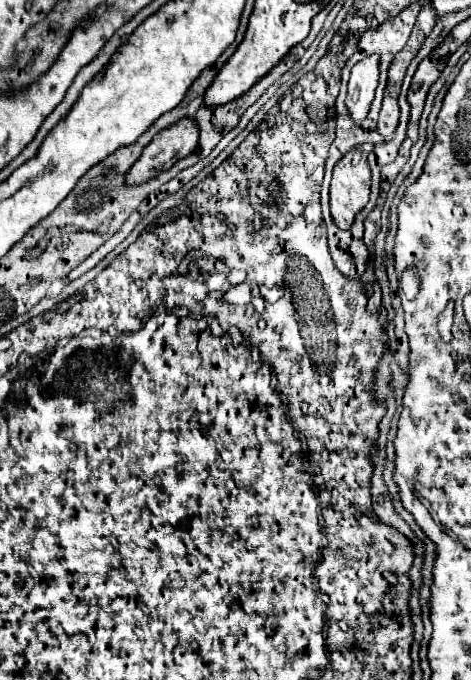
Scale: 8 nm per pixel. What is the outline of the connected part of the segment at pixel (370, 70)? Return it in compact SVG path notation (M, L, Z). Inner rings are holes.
M370 55L360 63L356 63L356 67L350 71L348 81L346 107L356 127L362 125L362 121L370 111L376 85L378 85L378 55Z

